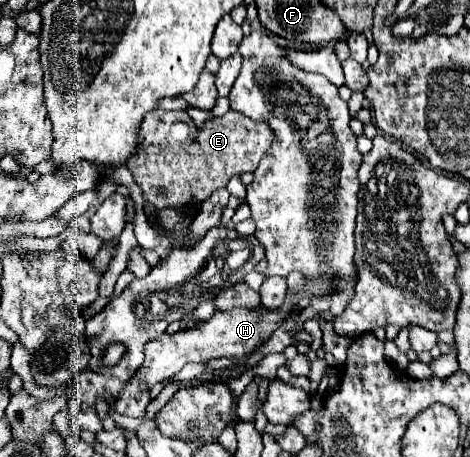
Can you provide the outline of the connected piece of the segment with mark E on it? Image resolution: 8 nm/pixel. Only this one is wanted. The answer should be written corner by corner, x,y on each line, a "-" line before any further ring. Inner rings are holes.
155,109
141,125
141,147
137,155
129,159
127,167
147,201
157,209
181,207
187,201
205,201
215,189
225,187
233,175
255,171
273,139
275,133
269,125
257,123
235,111
227,111
223,117
215,117
197,127
183,111
-
181,127
185,127
183,133
187,137
189,133
193,135
191,141
177,139
177,135
181,135

